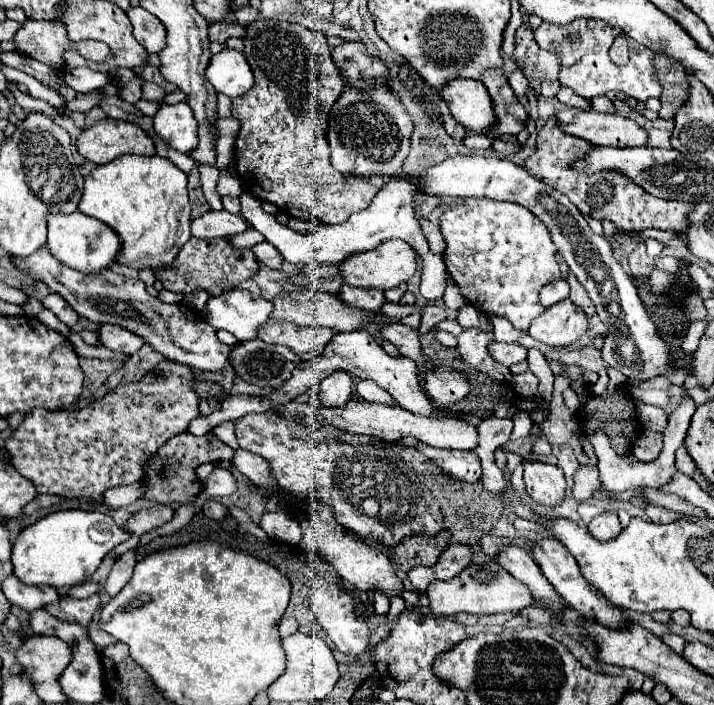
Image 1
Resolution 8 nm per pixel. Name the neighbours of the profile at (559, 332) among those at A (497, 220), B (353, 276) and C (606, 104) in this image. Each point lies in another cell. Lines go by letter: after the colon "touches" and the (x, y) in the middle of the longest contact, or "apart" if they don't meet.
A: touches (536, 317)
B: apart
C: apart

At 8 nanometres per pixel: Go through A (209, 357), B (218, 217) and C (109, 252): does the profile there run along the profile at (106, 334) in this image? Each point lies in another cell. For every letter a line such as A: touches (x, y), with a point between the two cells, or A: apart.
A: touches (125, 328)
B: apart
C: apart

